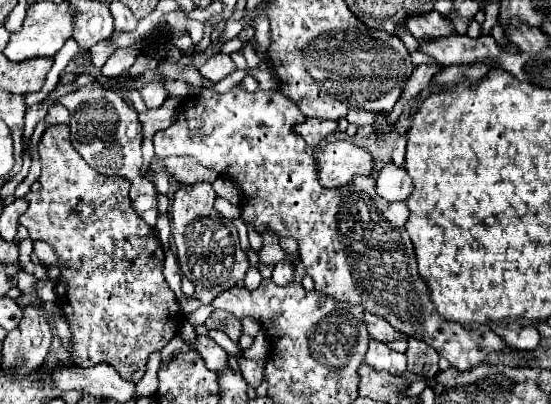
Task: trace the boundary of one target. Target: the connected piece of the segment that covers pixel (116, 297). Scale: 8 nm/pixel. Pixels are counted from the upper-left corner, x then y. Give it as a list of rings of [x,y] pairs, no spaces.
[[[63,125],[49,127],[39,141],[41,157],[41,189],[27,193],[29,209],[21,215],[19,223],[29,231],[29,237],[47,241],[57,255],[65,261],[61,277],[55,285],[57,305],[63,309],[65,319],[73,333],[73,365],[93,367],[97,363],[109,363],[122,378],[138,383],[145,374],[147,357],[153,351],[163,349],[175,333],[179,333],[185,315],[163,277],[163,247],[155,235],[155,229],[145,225],[131,207],[129,181],[121,177],[101,177],[93,173],[81,155],[69,141],[69,129]]]

